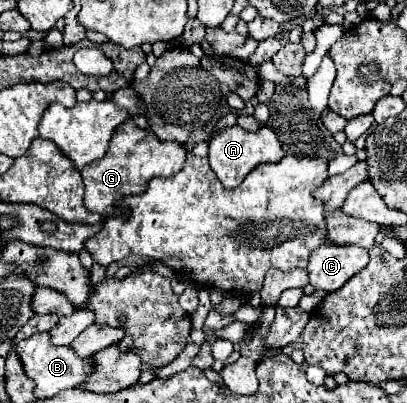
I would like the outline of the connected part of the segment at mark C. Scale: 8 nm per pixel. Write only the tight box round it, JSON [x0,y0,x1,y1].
[309,245,369,291]

